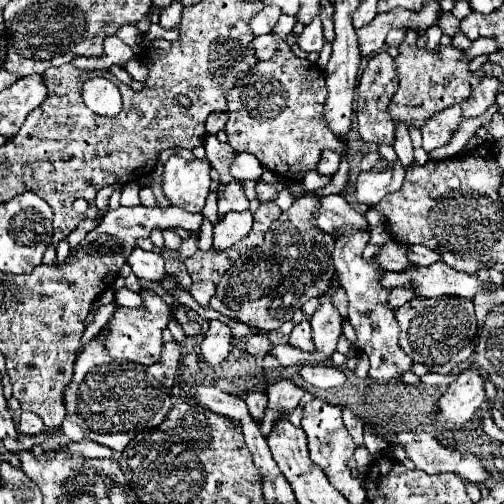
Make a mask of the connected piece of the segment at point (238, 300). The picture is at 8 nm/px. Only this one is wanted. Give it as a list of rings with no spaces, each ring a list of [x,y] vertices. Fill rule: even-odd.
[[[305,193],[277,223],[271,223],[263,245],[247,251],[217,283],[217,297],[237,313],[237,319],[261,331],[275,331],[281,323],[291,321],[293,313],[311,297],[323,295],[335,275],[333,235],[313,223],[323,195]]]

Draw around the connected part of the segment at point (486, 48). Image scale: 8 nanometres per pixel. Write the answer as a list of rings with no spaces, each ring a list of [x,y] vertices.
[[[475,39],[473,41],[473,45],[471,45],[471,49],[467,49],[465,51],[465,55],[469,57],[469,59],[473,59],[473,57],[477,57],[477,55],[481,55],[481,53],[493,53],[493,51],[499,51],[499,47],[497,47],[497,43],[493,43],[491,39]]]

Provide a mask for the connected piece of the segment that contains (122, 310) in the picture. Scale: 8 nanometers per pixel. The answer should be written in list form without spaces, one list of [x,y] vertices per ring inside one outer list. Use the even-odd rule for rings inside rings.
[[[141,291],[139,293],[143,297],[143,307],[141,309],[129,309],[129,307],[117,307],[113,317],[109,319],[109,329],[111,335],[105,341],[105,347],[109,351],[111,357],[115,359],[127,359],[127,361],[135,361],[135,363],[145,363],[151,365],[159,359],[161,349],[163,349],[163,339],[161,339],[161,329],[167,327],[169,321],[169,309],[171,305],[167,305],[159,295],[155,295],[153,291]]]

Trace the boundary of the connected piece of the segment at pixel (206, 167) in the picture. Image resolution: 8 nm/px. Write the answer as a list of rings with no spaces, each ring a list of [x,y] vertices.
[[[169,157],[163,171],[163,193],[171,205],[201,213],[209,195],[209,173],[211,163],[207,159],[185,161],[183,157]]]

